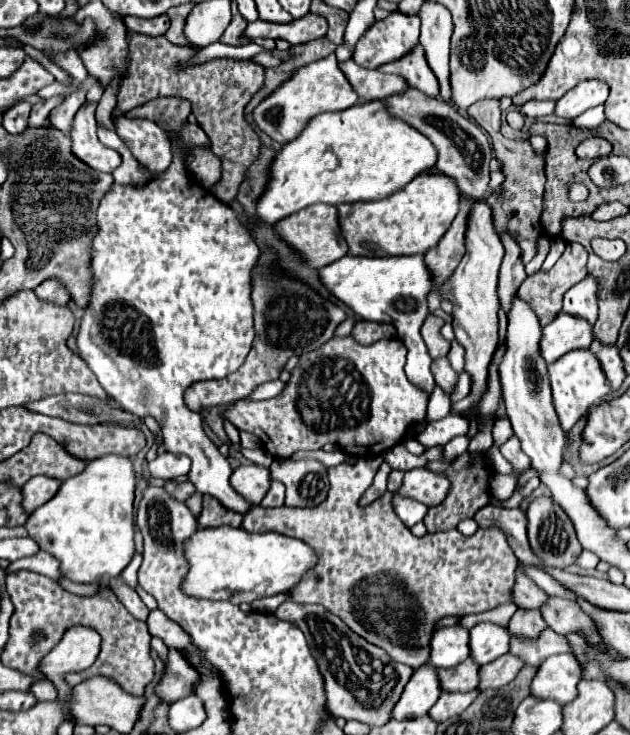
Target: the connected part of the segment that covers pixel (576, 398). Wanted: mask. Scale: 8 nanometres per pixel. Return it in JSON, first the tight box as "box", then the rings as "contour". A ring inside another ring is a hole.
{"box":[549,350,609,432],"contour":[[[573,350],[561,356],[557,362],[553,362],[549,368],[549,384],[551,384],[551,396],[553,396],[553,408],[557,408],[561,430],[569,432],[571,426],[587,414],[587,410],[597,404],[607,392],[609,384],[601,372],[601,366],[597,358],[589,350]]]}

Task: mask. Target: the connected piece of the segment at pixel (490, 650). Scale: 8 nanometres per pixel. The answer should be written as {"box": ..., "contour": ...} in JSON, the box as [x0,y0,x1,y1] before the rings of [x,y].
{"box":[469,622,509,664],"contour":[[[483,622],[469,630],[469,650],[477,664],[489,664],[509,652],[509,632],[503,626]]]}

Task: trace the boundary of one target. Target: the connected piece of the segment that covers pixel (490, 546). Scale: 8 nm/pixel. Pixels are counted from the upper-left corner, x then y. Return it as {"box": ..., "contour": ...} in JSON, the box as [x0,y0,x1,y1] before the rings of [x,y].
{"box":[243,456,517,668],"contour":[[[382,456],[360,457],[357,464],[339,464],[329,470],[331,492],[327,500],[315,508],[263,508],[251,506],[243,518],[243,528],[249,532],[275,530],[285,536],[303,540],[317,552],[317,564],[305,572],[301,584],[289,592],[291,600],[297,604],[321,604],[335,616],[339,616],[353,632],[363,636],[367,642],[383,648],[393,660],[409,664],[411,668],[421,668],[429,662],[429,638],[433,634],[433,624],[443,616],[465,616],[485,612],[499,604],[513,602],[513,584],[517,558],[507,544],[505,532],[497,526],[479,528],[479,534],[463,536],[457,530],[425,534],[417,538],[403,524],[393,508],[395,492],[385,492],[373,500],[373,504],[359,508],[357,500],[371,486],[374,476],[383,463]]]}

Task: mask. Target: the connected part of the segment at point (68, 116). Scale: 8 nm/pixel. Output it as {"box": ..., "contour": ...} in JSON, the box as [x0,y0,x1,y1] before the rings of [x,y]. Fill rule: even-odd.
{"box":[49,84,87,134],"contour":[[[79,84],[79,90],[73,92],[71,96],[67,96],[57,108],[53,108],[49,112],[49,122],[61,130],[63,134],[69,134],[69,128],[71,128],[71,120],[73,120],[73,112],[77,112],[79,104],[85,102],[85,94],[87,94],[87,84]]]}

